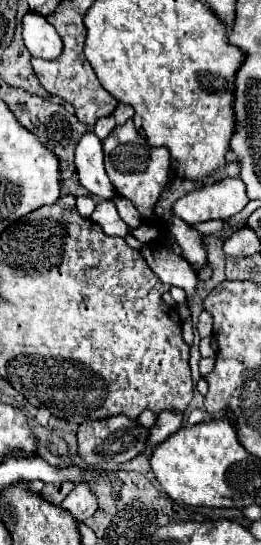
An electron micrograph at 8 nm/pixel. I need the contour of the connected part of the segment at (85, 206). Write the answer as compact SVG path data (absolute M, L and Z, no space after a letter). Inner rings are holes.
M78 196L76 198L76 208L78 208L80 216L90 218L92 212L94 212L94 208L96 208L96 200L92 200L90 196Z

